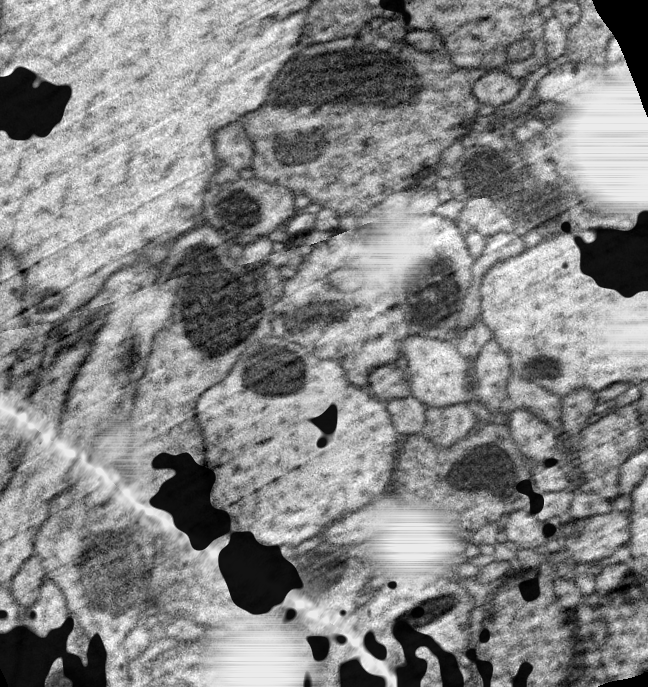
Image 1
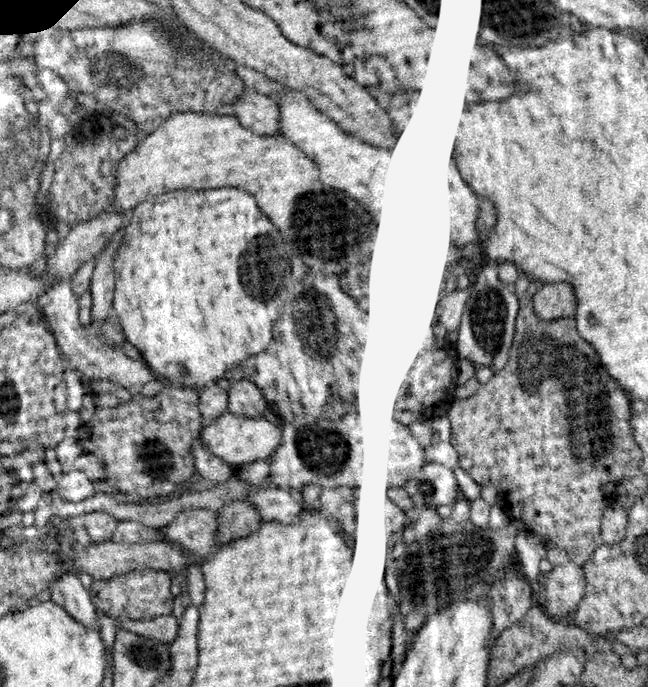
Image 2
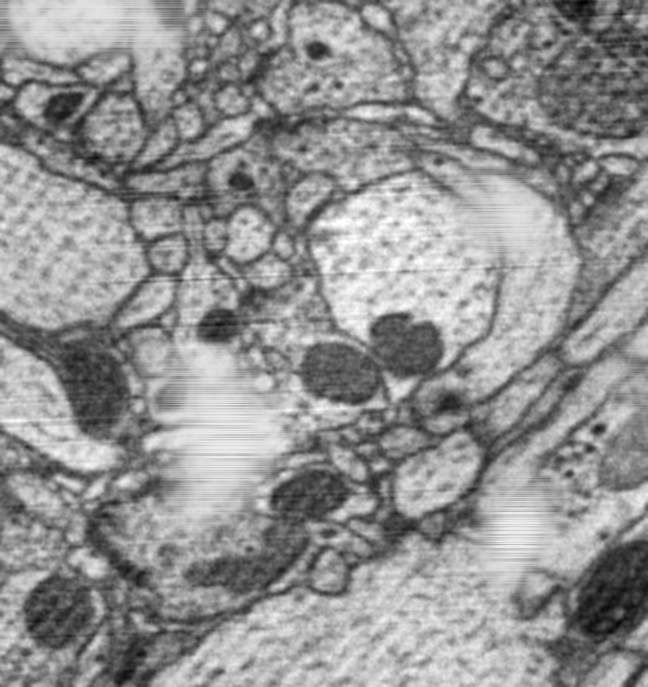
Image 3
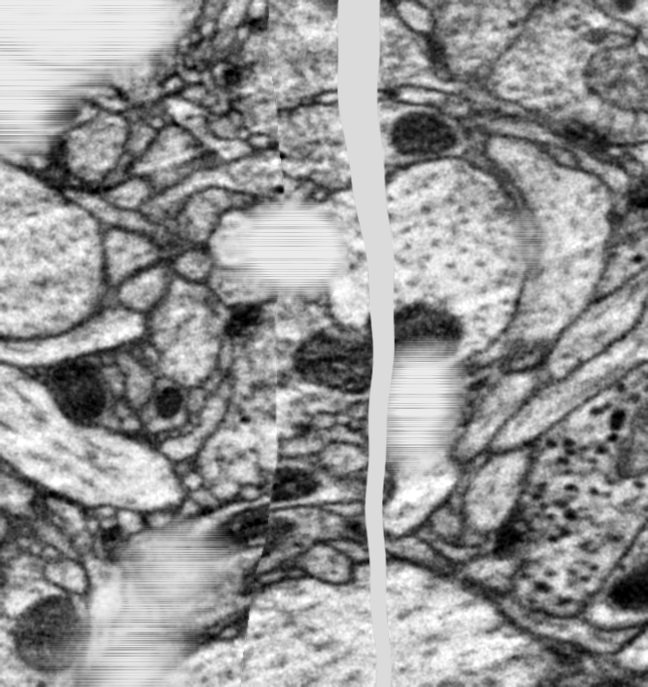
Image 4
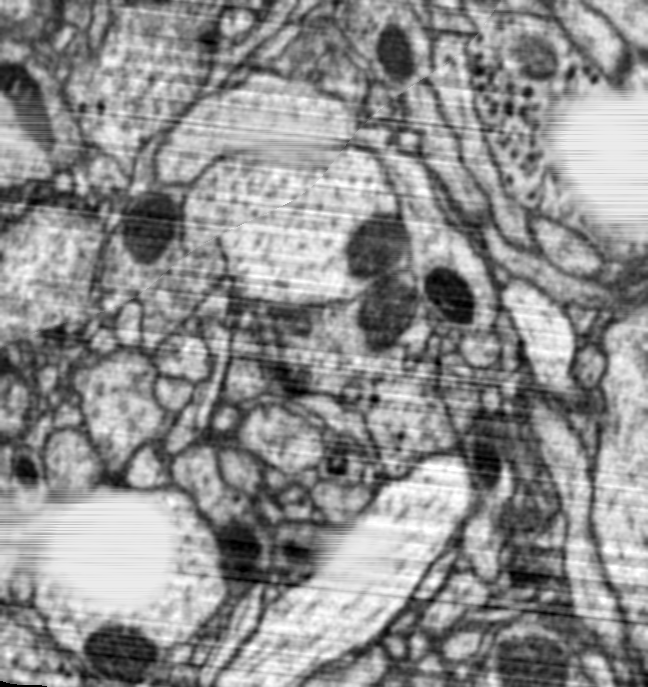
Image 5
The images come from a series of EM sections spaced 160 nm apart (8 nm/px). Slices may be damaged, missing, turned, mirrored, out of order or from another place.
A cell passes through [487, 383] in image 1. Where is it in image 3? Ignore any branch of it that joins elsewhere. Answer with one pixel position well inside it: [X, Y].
[156, 297]

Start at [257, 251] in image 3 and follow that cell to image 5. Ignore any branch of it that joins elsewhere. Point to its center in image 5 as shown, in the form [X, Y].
[183, 354]

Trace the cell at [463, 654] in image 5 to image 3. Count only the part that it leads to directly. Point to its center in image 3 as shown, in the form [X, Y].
[96, 564]

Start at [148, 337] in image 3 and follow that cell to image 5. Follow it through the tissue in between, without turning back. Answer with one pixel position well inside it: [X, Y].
[339, 503]

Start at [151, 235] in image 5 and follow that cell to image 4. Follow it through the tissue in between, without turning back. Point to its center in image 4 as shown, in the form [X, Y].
[330, 144]

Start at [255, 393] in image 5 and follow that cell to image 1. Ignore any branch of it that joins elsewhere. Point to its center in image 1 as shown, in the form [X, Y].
[387, 384]

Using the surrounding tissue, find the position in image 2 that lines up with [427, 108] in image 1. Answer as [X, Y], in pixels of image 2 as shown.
[551, 507]

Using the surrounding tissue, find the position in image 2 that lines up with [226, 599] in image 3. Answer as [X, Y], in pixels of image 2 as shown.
[606, 389]

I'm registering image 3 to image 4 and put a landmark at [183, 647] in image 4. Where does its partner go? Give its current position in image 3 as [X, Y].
[206, 629]

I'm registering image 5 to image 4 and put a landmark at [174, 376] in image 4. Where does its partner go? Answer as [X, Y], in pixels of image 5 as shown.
[316, 463]

